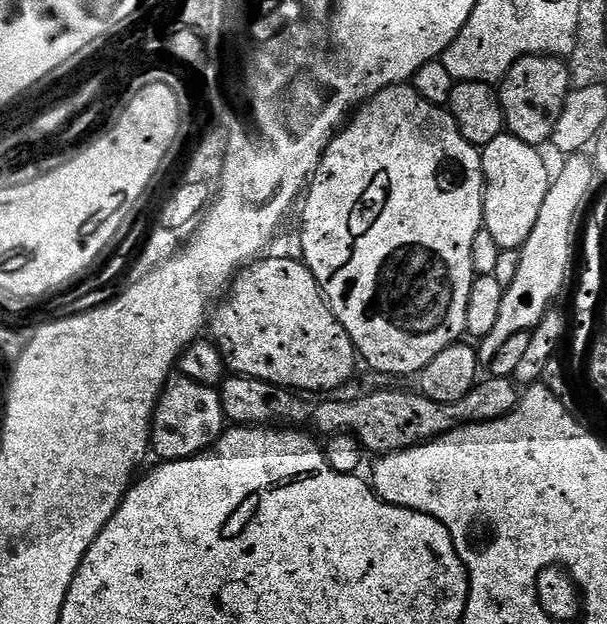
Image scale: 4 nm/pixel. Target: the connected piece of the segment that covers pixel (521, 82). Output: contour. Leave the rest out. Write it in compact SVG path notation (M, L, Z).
M547 54L519 58L498 86L507 133L531 146L543 147L552 137L571 89L569 67L561 59Z

